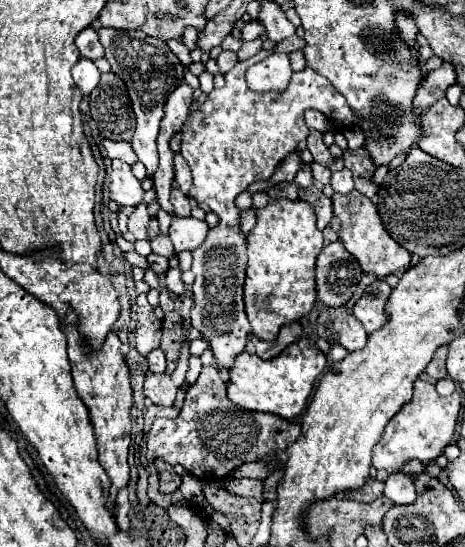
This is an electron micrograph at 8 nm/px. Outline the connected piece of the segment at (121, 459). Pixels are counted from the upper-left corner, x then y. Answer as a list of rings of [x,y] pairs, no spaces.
[[[65,332],[69,338],[69,364],[71,364],[71,376],[75,382],[75,390],[79,398],[85,402],[89,408],[89,416],[95,428],[95,438],[97,438],[97,450],[99,450],[99,462],[105,468],[111,488],[109,488],[109,498],[107,498],[107,508],[115,512],[117,508],[117,492],[129,484],[129,464],[127,464],[127,450],[131,442],[131,404],[133,404],[133,390],[129,382],[129,366],[123,356],[121,340],[117,338],[115,332],[107,336],[103,348],[99,350],[99,356],[83,356],[79,352],[79,336],[75,332]]]

